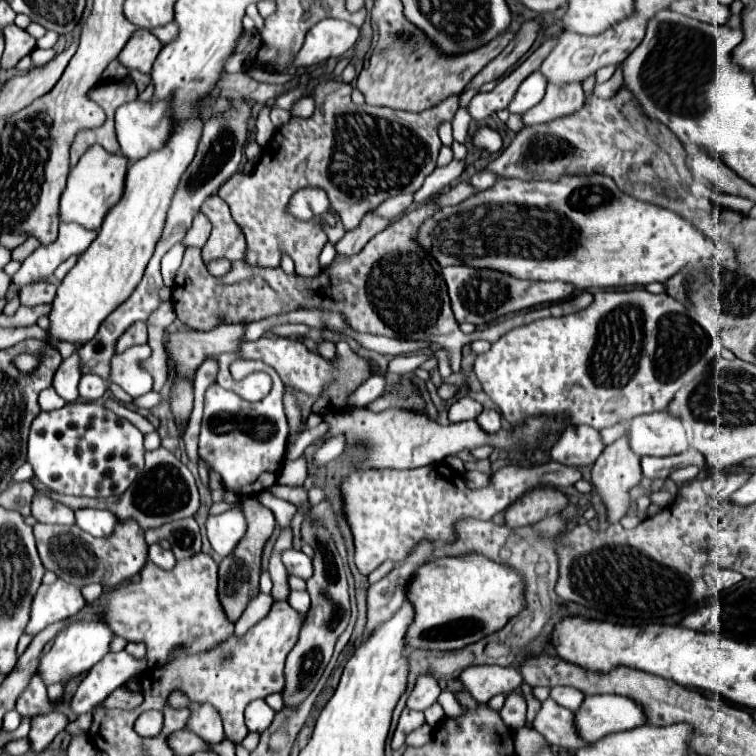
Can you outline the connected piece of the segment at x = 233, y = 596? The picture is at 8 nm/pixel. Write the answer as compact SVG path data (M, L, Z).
M243 497L241 499L245 517L247 517L247 533L245 537L237 543L235 551L225 557L219 563L219 587L217 587L217 595L221 601L221 607L227 615L227 619L231 623L237 623L237 619L241 617L241 613L245 611L247 603L259 595L259 575L261 575L261 555L263 555L263 545L267 543L267 539L271 537L273 531L273 513L271 509L267 509L265 505L261 505L261 501L257 497Z

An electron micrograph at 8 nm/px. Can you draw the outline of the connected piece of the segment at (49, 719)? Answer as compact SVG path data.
M53 711L49 715L33 717L31 719L31 731L29 731L31 749L43 751L53 741L53 737L65 729L67 723L69 723L69 719L61 711Z

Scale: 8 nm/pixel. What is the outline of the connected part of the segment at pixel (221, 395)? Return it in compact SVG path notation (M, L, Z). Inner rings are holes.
M235 361L231 365L233 375L249 375L253 371L265 371L273 379L273 391L257 401L249 403L235 395L233 391L221 389L213 383L205 393L205 413L199 435L199 455L223 475L223 485L229 491L241 495L257 495L269 489L277 481L279 465L285 459L289 423L283 409L283 391L285 385L279 379L273 367L267 367L261 361Z

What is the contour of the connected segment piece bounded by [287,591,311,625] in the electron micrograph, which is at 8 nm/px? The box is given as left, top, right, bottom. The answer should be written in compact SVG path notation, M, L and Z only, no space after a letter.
M291 591L287 597L287 603L301 615L301 625L307 621L307 613L311 607L311 599L307 591Z

